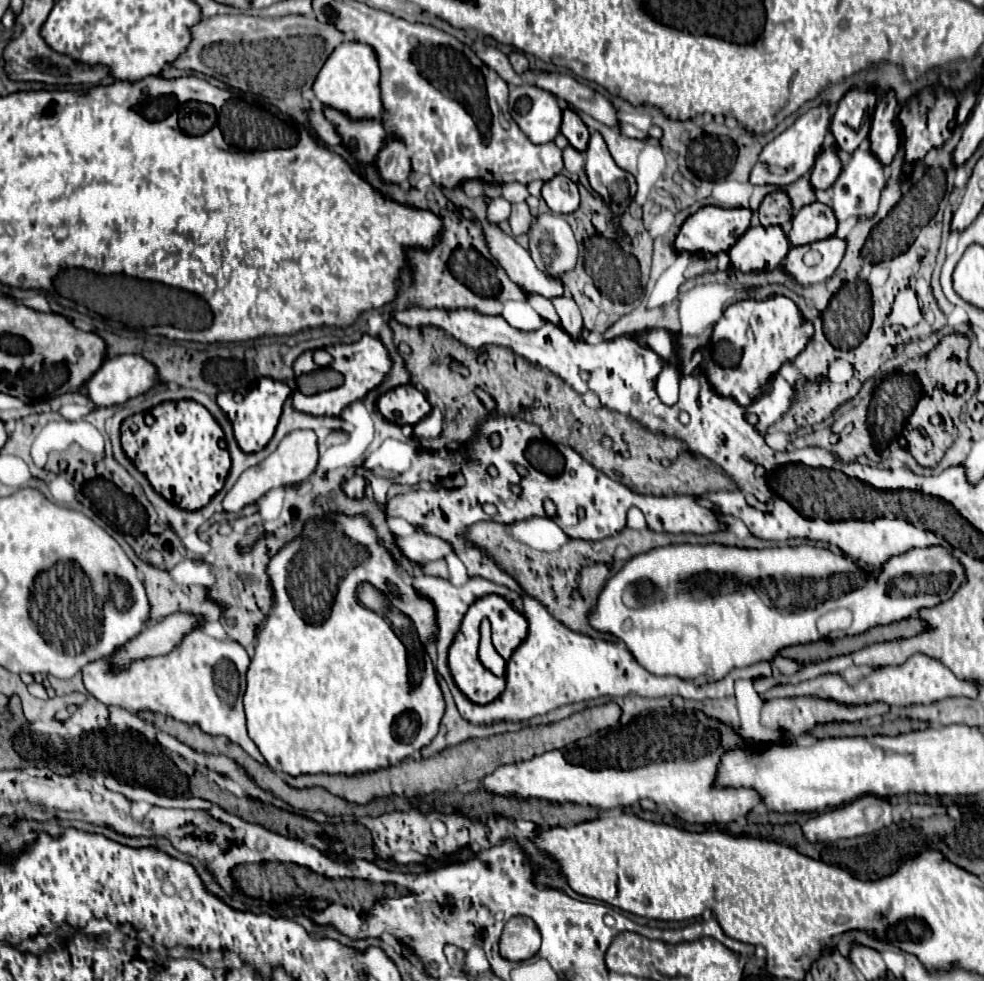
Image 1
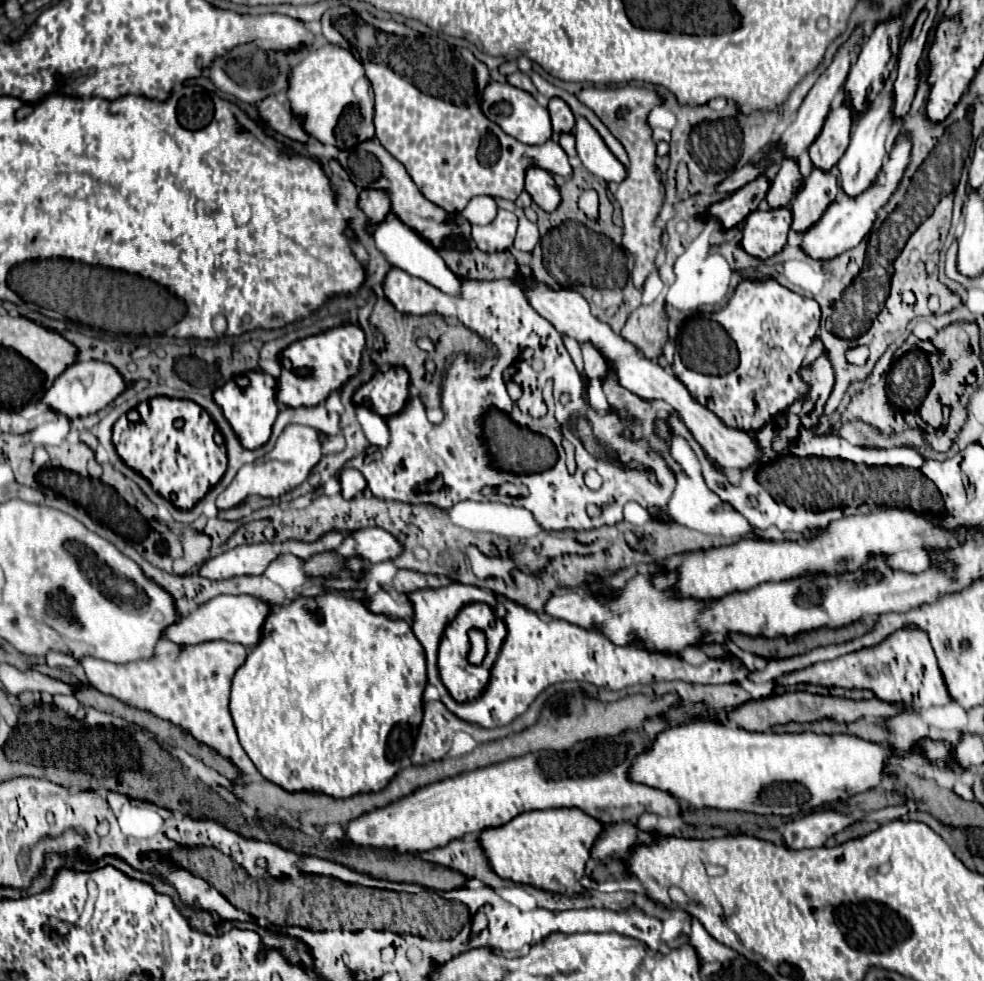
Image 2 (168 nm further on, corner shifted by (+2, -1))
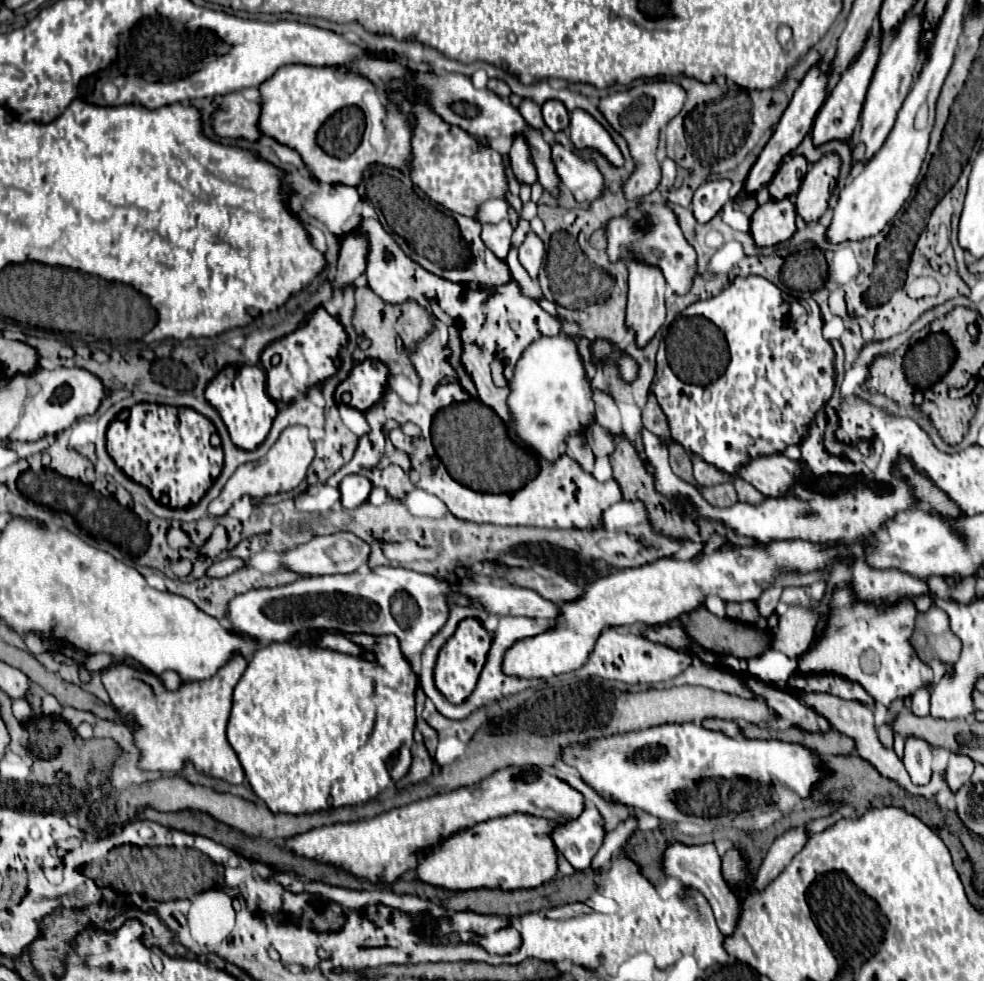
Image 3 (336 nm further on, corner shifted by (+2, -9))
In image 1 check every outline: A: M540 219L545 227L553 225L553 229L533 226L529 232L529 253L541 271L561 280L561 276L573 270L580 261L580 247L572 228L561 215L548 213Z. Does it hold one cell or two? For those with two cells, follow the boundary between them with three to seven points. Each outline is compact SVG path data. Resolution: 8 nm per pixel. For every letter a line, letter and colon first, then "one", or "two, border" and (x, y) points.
A: one

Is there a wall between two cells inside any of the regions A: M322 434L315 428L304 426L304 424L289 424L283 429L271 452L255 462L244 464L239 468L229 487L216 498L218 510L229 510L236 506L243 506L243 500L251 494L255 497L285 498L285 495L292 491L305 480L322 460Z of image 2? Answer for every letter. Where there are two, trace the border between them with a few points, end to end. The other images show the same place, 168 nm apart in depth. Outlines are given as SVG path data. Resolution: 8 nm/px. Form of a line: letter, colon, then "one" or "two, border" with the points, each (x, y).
A: one

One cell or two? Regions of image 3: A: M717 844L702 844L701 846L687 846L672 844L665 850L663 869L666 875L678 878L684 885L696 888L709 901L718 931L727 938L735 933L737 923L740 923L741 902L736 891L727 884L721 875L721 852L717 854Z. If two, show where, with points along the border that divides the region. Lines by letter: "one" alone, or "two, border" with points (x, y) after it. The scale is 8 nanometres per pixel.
A: one

